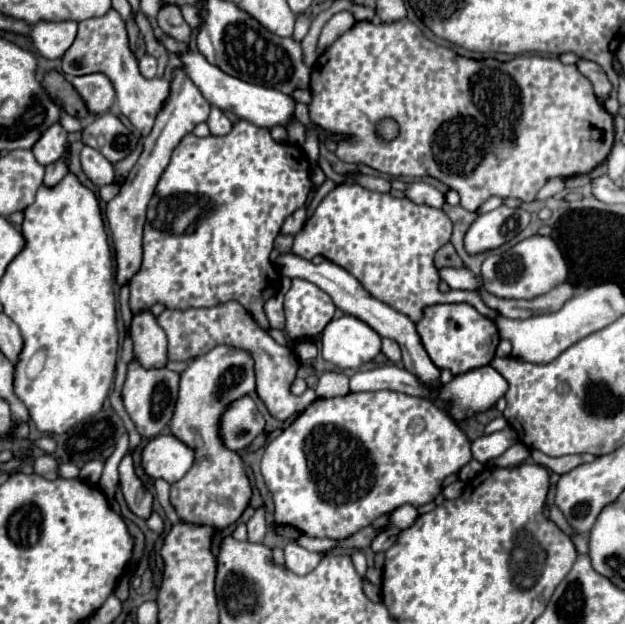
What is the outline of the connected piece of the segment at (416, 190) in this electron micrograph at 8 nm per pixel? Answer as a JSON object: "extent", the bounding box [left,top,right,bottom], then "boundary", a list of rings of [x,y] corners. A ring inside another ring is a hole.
{"extent":[404,182,444,208],"boundary":[[[410,182],[404,190],[404,196],[414,204],[426,204],[432,208],[442,208],[444,204],[444,194],[426,182]]]}

